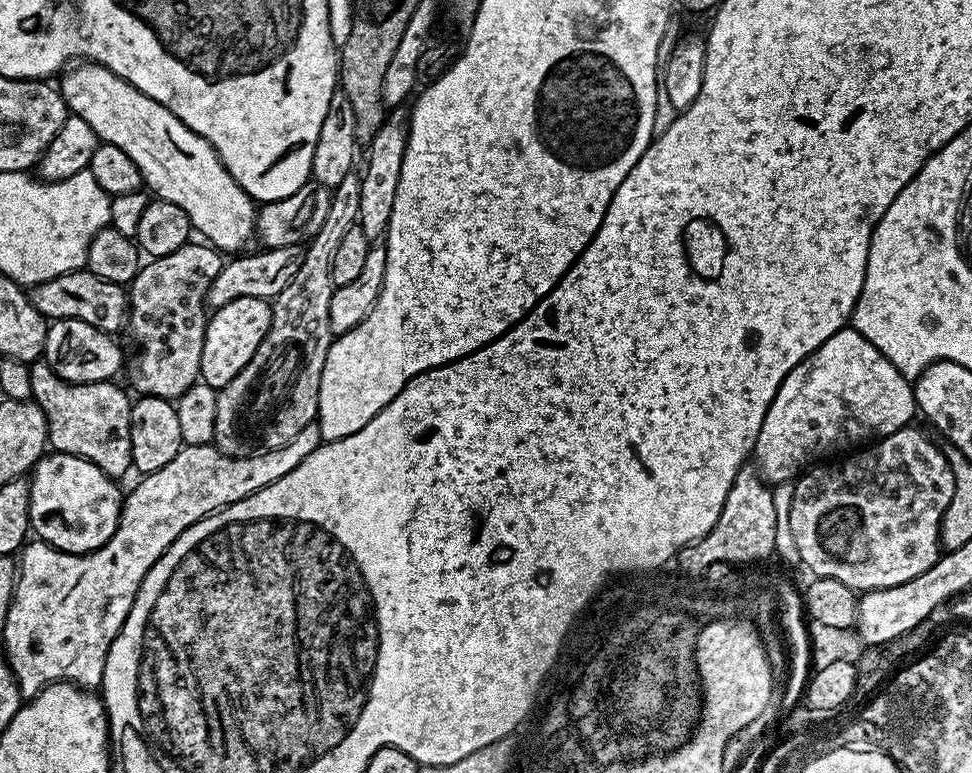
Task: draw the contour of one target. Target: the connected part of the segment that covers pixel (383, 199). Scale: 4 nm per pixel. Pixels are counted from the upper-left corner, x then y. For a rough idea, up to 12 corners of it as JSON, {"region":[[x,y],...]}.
{"region":[[396,106],[366,145],[358,227],[388,231],[408,141]]}

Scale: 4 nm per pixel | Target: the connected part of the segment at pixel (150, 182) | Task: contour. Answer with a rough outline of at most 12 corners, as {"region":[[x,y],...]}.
{"region":[[69,67],[69,113],[224,254],[257,201],[210,142],[110,69]]}

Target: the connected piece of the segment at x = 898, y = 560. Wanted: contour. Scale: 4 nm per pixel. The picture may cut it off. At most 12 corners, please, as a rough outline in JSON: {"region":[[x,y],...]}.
{"region":[[899,428],[795,481],[788,532],[857,593],[942,555],[941,445]]}

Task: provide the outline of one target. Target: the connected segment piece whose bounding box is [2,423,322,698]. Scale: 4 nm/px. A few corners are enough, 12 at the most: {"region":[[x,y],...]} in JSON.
{"region":[[322,443],[185,444],[93,552],[18,556],[3,655],[24,698],[96,690],[142,578],[190,526]]}

